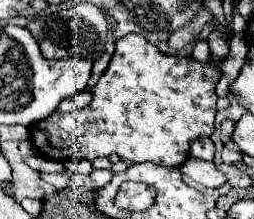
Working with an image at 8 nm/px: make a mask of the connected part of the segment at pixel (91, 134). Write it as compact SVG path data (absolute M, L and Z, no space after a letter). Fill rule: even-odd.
M227 23L217 25L215 31L211 31L207 43L209 43L209 49L211 49L211 61L213 61L213 65L209 65L209 63L199 63L199 61L195 61L193 57L165 55L165 53L161 53L157 47L153 47L153 43L149 43L147 39L143 39L141 35L135 35L135 33L129 33L129 35L125 35L125 37L117 39L117 41L115 41L115 53L113 53L113 57L111 57L111 61L109 61L107 71L101 75L99 83L97 83L97 85L93 87L93 91L91 91L91 95L93 95L91 103L89 103L87 107L79 109L79 111L73 111L73 113L55 111L53 115L49 115L49 119L43 119L41 123L37 123L37 127L31 127L31 141L33 141L33 145L37 147L39 153L43 153L43 157L55 159L55 161L67 161L67 159L89 159L89 161L91 161L91 159L95 159L95 157L107 157L107 155L111 155L111 153L117 153L121 159L127 159L127 161L133 161L133 163L149 161L149 163L163 165L163 167L179 167L179 165L185 163L187 157L189 157L189 145L191 145L191 141L197 139L197 137L201 137L201 135L211 135L211 133L213 133L213 121L215 121L215 113L217 113L217 109L215 109L215 103L217 103L215 85L219 83L219 79L221 79L221 75L223 75L221 69L219 69L219 63L229 55L229 43L231 43L231 39L233 39L233 29L231 29Z

